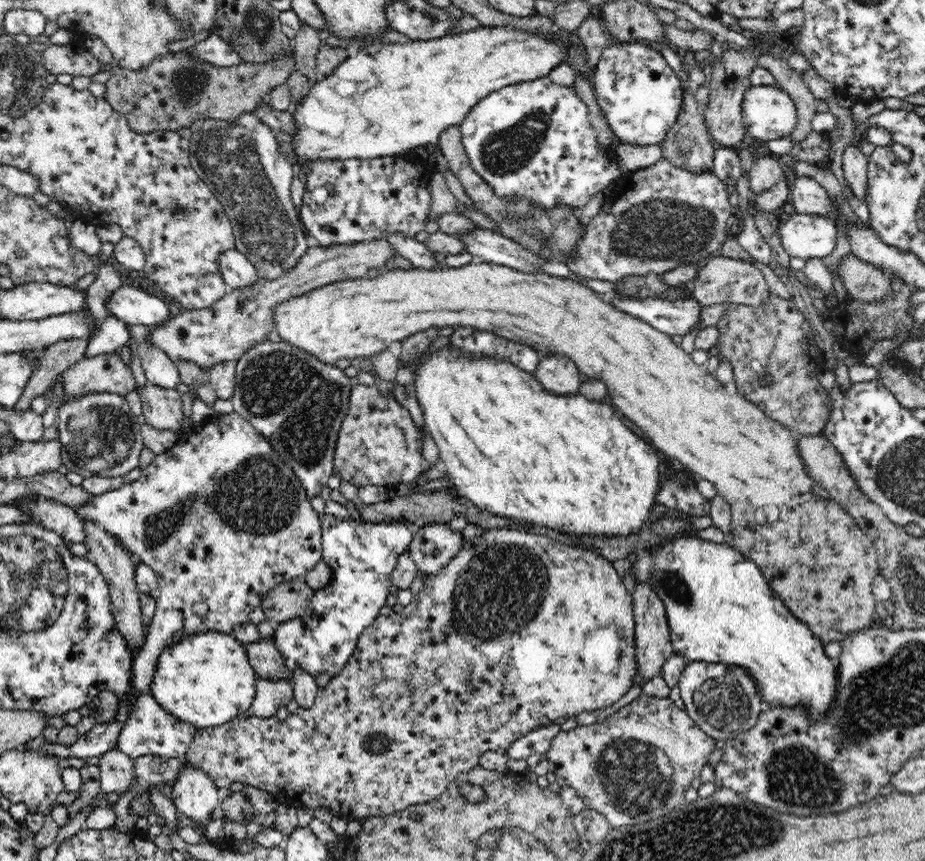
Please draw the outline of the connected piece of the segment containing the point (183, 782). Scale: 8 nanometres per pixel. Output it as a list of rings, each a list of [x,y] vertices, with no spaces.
[[[186,763],[173,780],[171,799],[177,812],[205,826],[215,815],[218,806],[218,787],[200,768]]]

